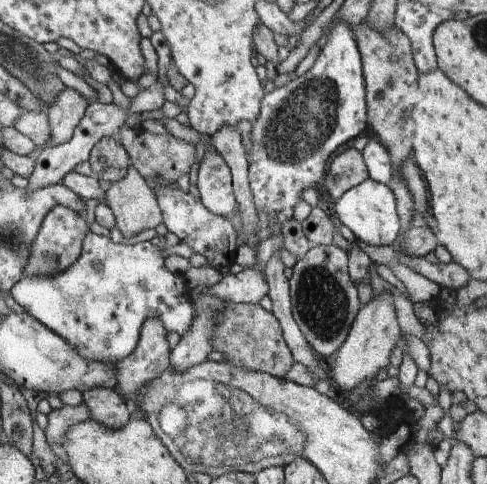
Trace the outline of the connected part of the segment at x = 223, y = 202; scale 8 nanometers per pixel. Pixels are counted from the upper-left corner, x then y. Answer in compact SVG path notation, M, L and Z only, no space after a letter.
M207 149L198 168L197 186L203 206L232 221L238 202L232 185L232 171L227 165L219 151Z

